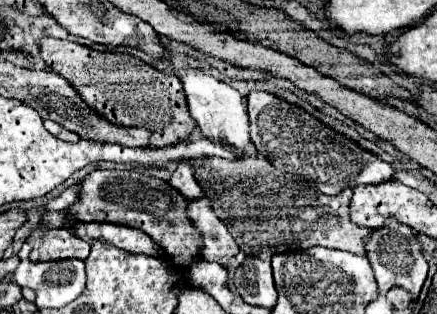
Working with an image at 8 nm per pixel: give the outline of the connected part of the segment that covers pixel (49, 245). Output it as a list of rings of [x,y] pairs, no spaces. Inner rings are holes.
[[[60,210],[64,224],[60,228],[46,228],[44,222],[32,230],[42,230],[42,242],[38,248],[30,250],[30,262],[48,262],[62,258],[82,258],[90,254],[90,244],[74,234],[74,216],[68,210]]]

